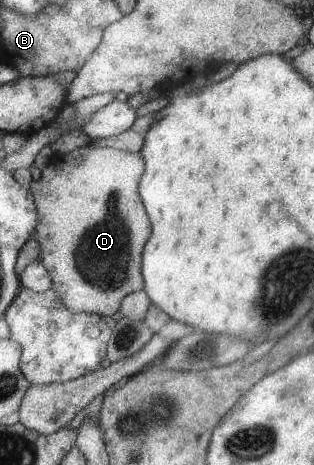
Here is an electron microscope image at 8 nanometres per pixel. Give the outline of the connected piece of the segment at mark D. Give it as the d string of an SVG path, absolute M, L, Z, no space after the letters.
M91 144L88 147L77 148L71 152L55 154L51 158L47 168L41 174L43 180L37 185L33 184L33 191L40 214L40 224L38 226L37 238L41 240L42 256L41 263L45 264L47 270L51 272L53 278L53 289L55 289L69 310L75 313L97 313L103 316L111 317L115 312L120 312L123 299L135 291L145 288L146 282L143 274L143 250L145 244L151 238L151 220L145 210L145 204L141 200L140 182L146 173L146 162L141 152L134 153L127 150L113 147L97 147Z

